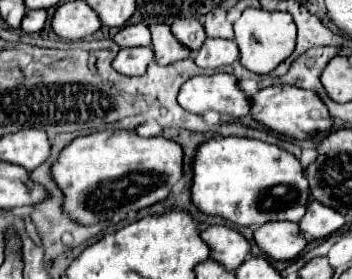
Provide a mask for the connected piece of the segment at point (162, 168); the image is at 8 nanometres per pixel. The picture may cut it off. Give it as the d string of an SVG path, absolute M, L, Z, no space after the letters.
M106 129L100 133L76 137L72 143L68 143L52 163L50 175L64 195L62 211L80 225L98 225L110 221L110 217L114 215L126 215L130 209L140 211L166 199L172 185L182 177L182 149L178 143L162 137L144 139L134 131Z

